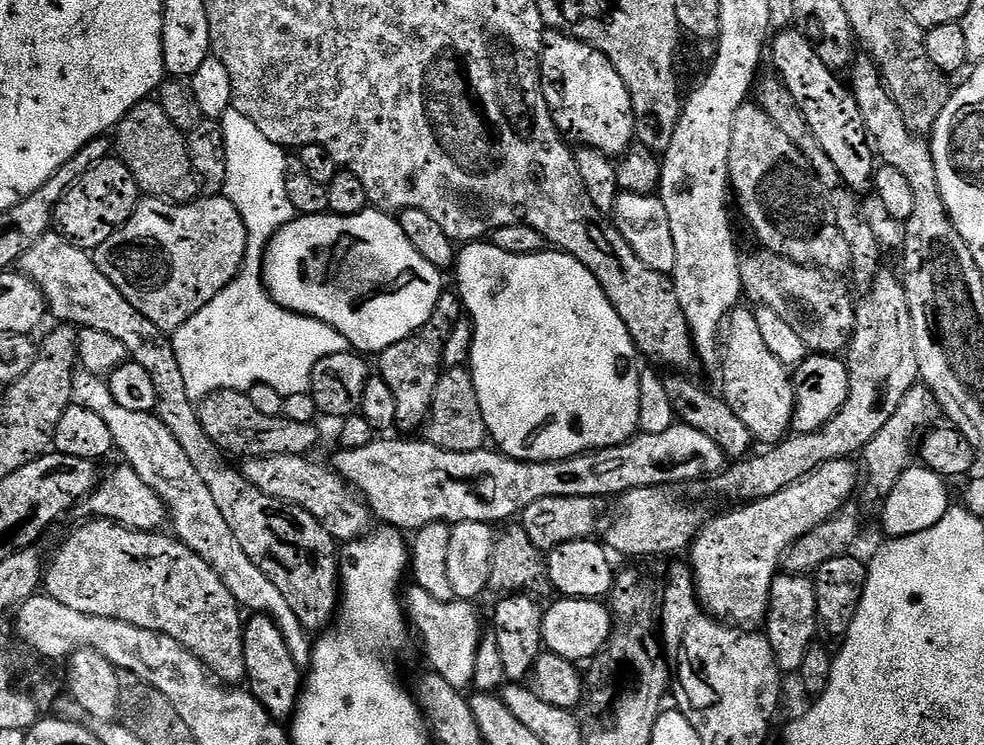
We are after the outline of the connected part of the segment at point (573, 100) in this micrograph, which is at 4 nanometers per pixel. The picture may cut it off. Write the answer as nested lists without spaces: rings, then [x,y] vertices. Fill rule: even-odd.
[[[545,31],[542,37],[540,59],[540,90],[548,103],[552,121],[569,141],[577,140],[577,145],[593,148],[609,158],[619,157],[633,147],[636,135],[636,123],[632,117],[632,99],[626,90],[626,84],[609,60],[589,44],[565,36],[563,32]]]

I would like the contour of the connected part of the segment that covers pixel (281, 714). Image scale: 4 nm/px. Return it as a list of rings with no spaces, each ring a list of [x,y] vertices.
[[[256,614],[252,621],[243,625],[244,630],[244,674],[247,691],[264,707],[277,722],[284,722],[296,711],[302,691],[302,674],[292,661],[280,627],[271,616]]]

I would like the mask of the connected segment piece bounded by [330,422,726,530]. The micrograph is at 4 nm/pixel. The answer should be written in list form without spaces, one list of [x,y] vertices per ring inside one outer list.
[[[679,422],[670,430],[662,430],[662,434],[637,434],[618,446],[546,462],[515,460],[499,450],[447,452],[423,439],[388,439],[392,438],[374,438],[361,449],[337,451],[330,464],[359,493],[381,525],[397,530],[462,522],[496,526],[499,520],[519,517],[538,498],[618,498],[623,492],[639,488],[704,482],[726,467],[718,442],[702,434],[702,430]]]

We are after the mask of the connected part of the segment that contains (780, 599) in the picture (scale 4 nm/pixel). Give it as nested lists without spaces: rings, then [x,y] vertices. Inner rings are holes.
[[[778,574],[772,579],[772,589],[768,599],[768,614],[762,628],[770,642],[770,650],[774,650],[774,658],[781,673],[799,673],[802,658],[806,658],[806,650],[817,639],[817,614],[818,602],[814,594],[812,576]]]

